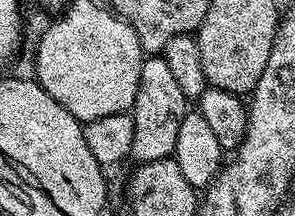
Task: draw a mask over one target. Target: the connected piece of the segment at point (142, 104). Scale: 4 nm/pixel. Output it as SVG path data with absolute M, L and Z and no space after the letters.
M160 56L143 57L140 88L136 88L136 100L132 111L134 135L130 158L141 164L171 157L176 148L176 136L180 132L180 120L184 120L187 112L188 100L184 92L180 92L180 87L176 84L166 61Z

